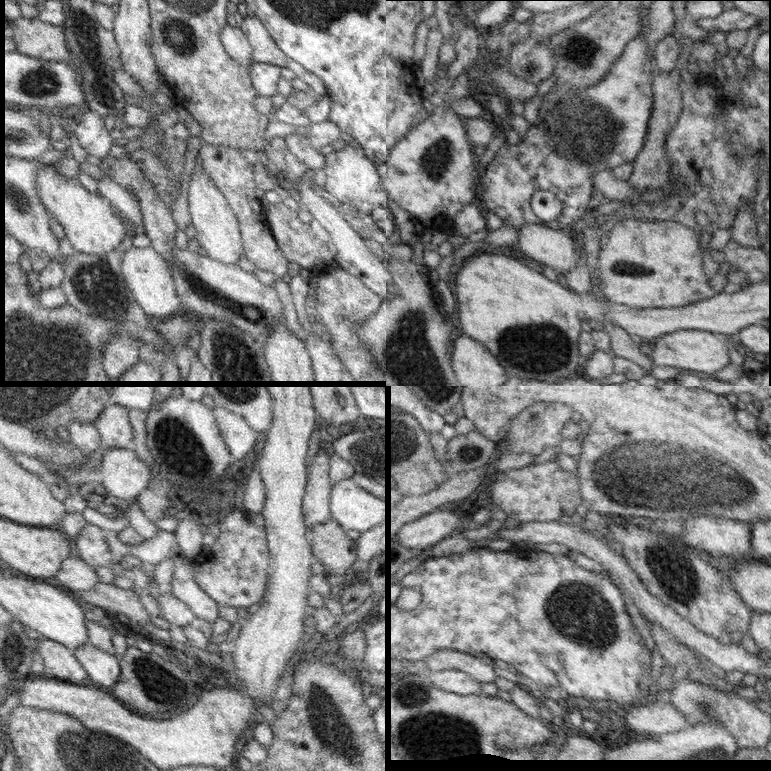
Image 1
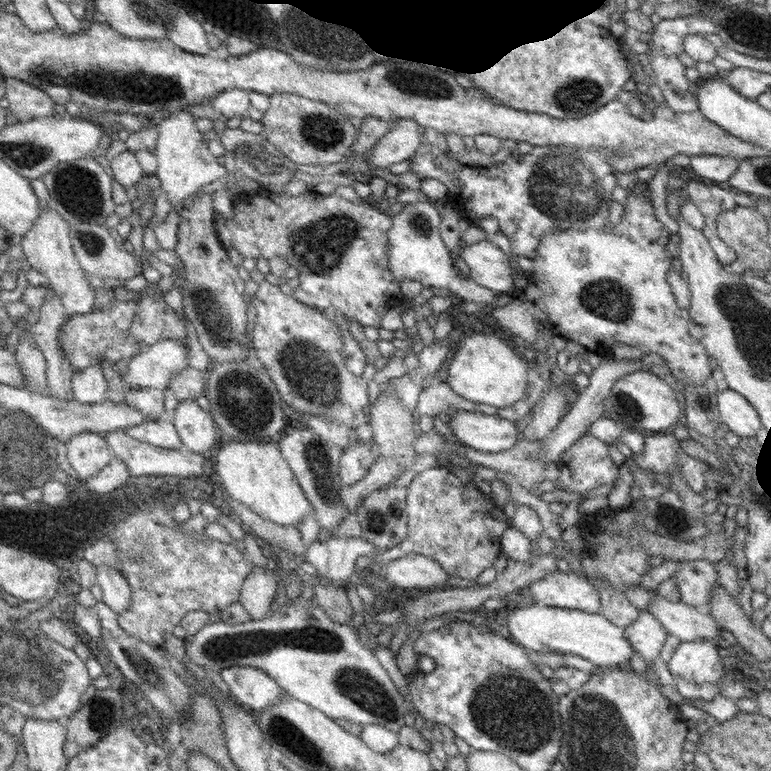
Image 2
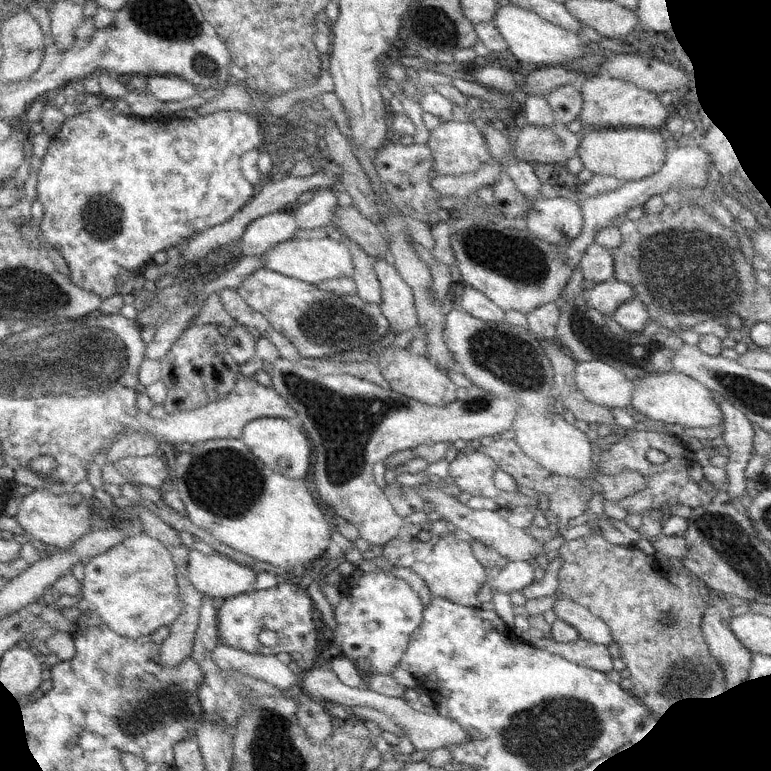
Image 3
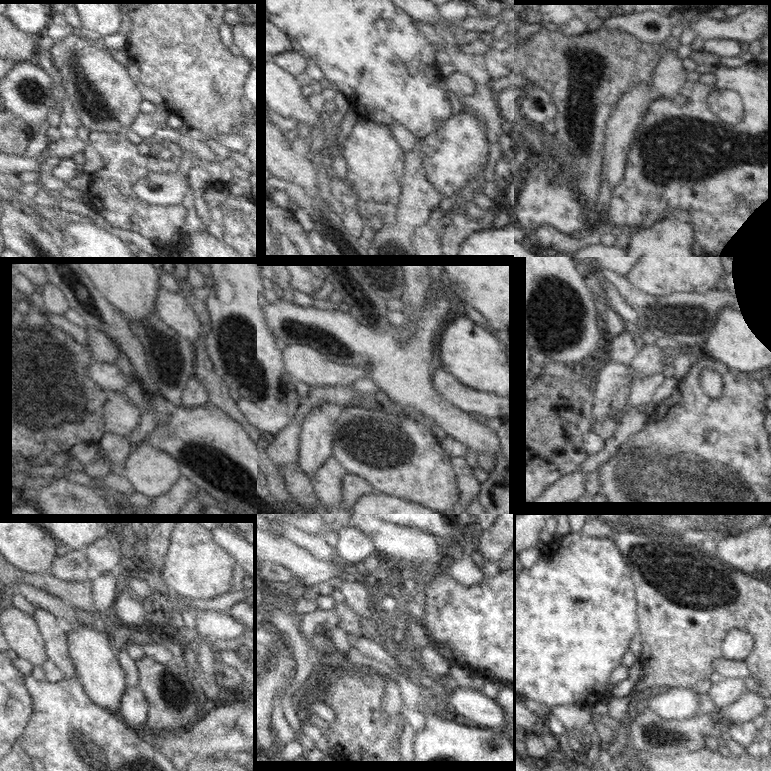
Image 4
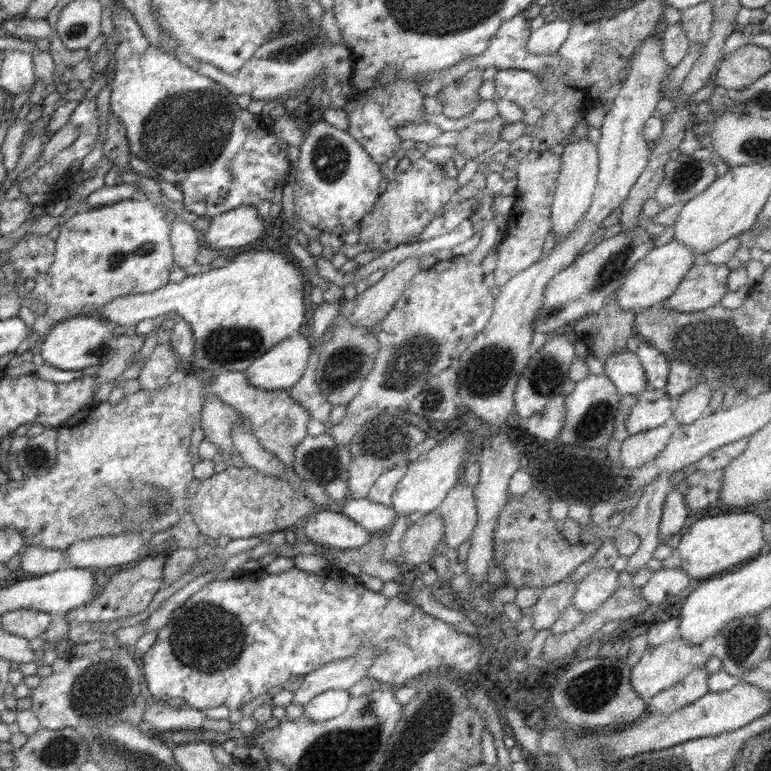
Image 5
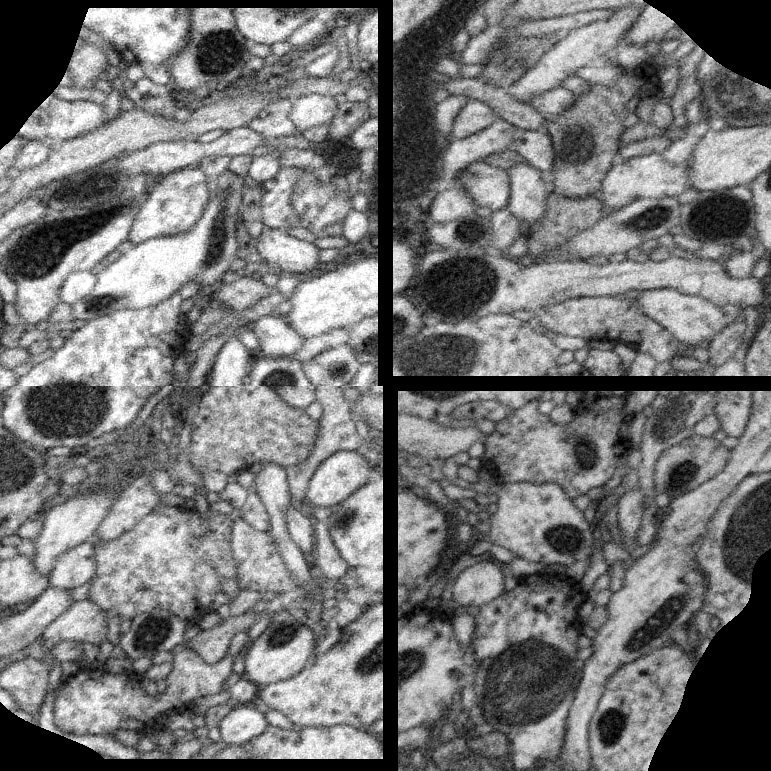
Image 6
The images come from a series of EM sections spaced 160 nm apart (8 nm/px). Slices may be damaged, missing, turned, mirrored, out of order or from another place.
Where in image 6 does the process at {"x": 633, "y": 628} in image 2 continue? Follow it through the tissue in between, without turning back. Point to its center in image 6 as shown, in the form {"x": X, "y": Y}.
{"x": 74, "y": 567}

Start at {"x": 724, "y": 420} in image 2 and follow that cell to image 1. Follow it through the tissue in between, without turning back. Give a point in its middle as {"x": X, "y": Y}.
{"x": 756, "y": 339}

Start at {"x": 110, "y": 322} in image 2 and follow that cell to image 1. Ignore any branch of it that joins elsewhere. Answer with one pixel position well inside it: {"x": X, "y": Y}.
{"x": 51, "y": 365}

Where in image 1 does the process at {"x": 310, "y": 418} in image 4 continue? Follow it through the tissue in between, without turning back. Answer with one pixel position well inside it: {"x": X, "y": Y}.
{"x": 318, "y": 501}

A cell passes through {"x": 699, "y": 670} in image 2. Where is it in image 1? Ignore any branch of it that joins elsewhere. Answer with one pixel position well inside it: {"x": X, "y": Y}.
{"x": 769, "y": 633}

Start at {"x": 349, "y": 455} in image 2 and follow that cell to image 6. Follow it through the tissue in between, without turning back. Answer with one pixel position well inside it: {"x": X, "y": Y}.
{"x": 334, "y": 368}

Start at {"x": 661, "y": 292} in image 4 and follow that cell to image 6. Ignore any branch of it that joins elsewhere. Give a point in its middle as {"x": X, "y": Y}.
{"x": 407, "y": 674}

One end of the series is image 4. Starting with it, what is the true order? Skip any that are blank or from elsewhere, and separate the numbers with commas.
4, 3, 1, 5, 6, 2

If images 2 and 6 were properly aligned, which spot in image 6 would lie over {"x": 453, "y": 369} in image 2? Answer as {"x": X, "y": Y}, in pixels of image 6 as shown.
{"x": 411, "y": 500}

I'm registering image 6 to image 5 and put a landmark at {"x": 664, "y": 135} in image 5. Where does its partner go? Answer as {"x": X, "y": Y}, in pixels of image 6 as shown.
{"x": 747, "y": 253}

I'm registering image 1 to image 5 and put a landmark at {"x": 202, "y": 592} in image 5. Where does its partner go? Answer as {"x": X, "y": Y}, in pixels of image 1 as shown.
{"x": 579, "y": 574}

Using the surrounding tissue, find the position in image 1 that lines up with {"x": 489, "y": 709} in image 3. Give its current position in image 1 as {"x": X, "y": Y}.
{"x": 372, "y": 30}

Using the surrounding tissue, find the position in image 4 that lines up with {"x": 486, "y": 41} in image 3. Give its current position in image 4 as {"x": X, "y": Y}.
{"x": 129, "y": 660}

